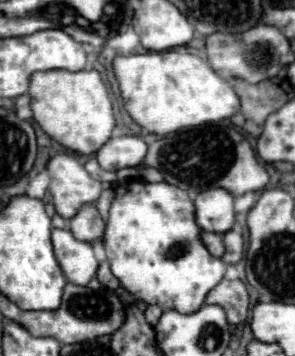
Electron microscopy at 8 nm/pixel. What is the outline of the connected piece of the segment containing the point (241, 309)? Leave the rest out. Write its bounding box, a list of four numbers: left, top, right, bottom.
[206,280,250,324]

